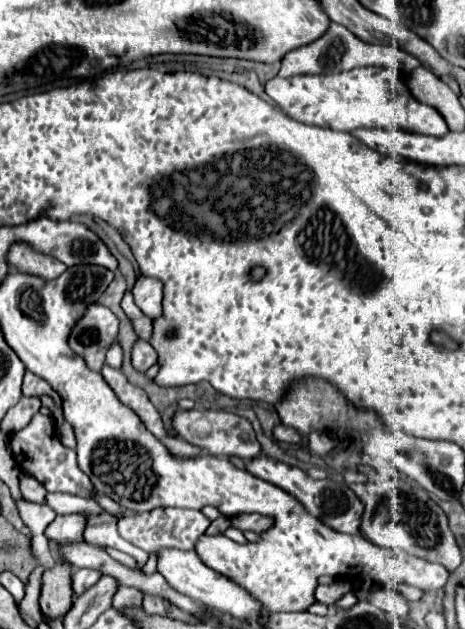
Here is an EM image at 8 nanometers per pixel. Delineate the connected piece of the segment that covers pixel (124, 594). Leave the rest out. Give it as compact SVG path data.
M121 586L117 590L117 596L113 596L113 608L121 608L121 604L141 604L141 600L143 600L141 592Z

